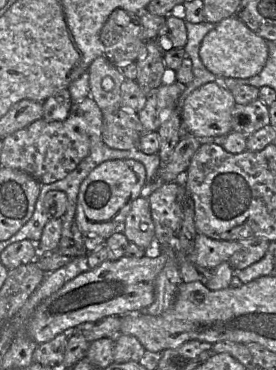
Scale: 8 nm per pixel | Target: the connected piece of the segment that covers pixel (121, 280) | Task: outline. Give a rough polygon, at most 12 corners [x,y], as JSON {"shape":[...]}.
{"shape":[[142,257],[107,260],[37,306],[43,344],[86,322],[144,311],[167,262]]}

